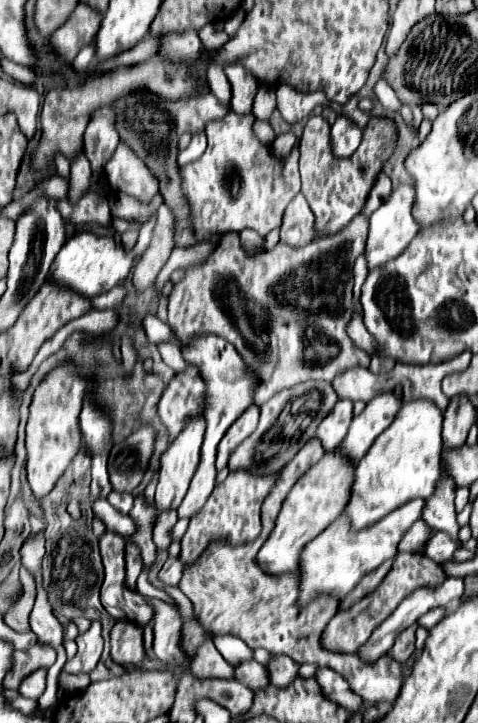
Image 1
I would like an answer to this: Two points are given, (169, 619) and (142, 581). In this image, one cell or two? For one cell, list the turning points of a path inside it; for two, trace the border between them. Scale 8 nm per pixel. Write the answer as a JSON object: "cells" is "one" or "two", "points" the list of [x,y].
{"cells":"two","points":[[146,598],[150,597],[151,599],[160,599],[161,601],[166,601],[171,605],[175,605]]}

